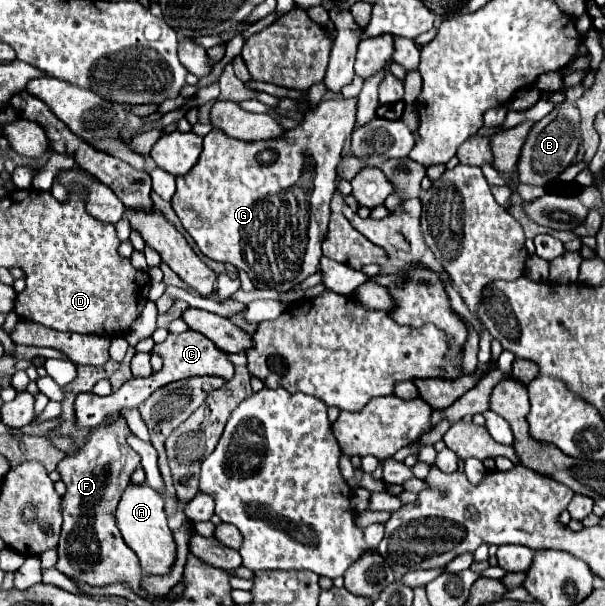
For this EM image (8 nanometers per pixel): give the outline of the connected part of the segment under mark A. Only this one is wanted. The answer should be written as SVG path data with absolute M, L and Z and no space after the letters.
M146 483L142 485L128 485L122 493L120 505L116 509L118 529L126 541L126 545L138 555L140 567L146 575L168 575L176 561L176 541L172 537L172 531L166 523L164 513L164 499L150 489Z

